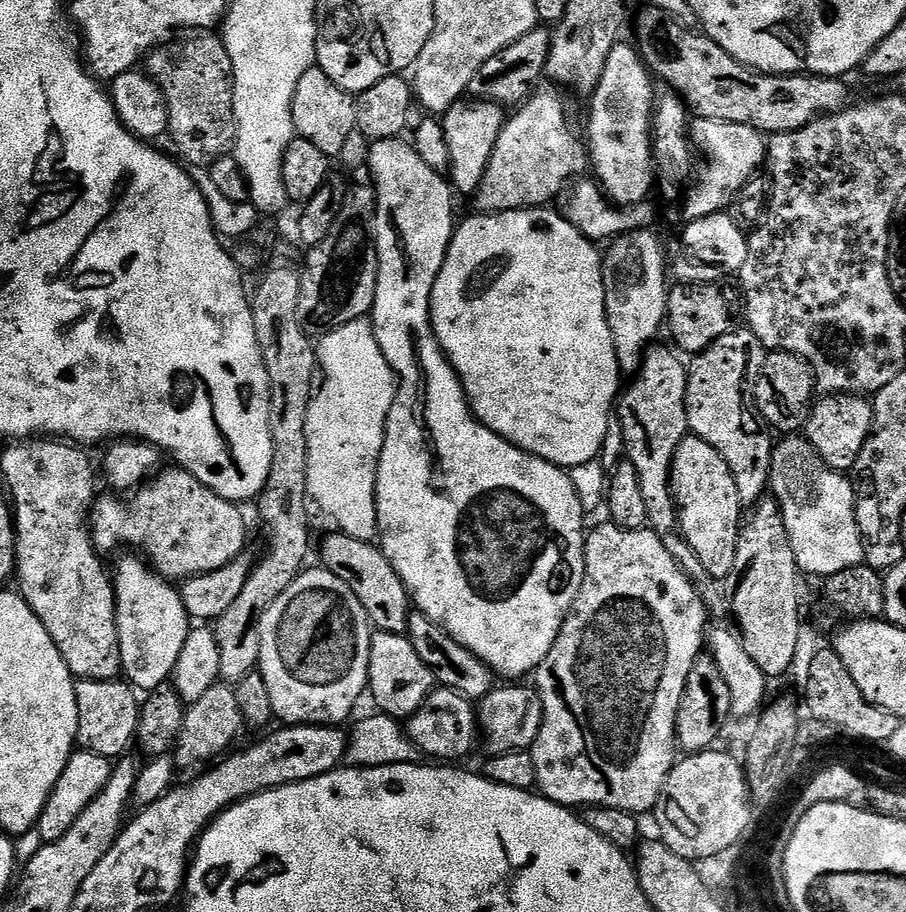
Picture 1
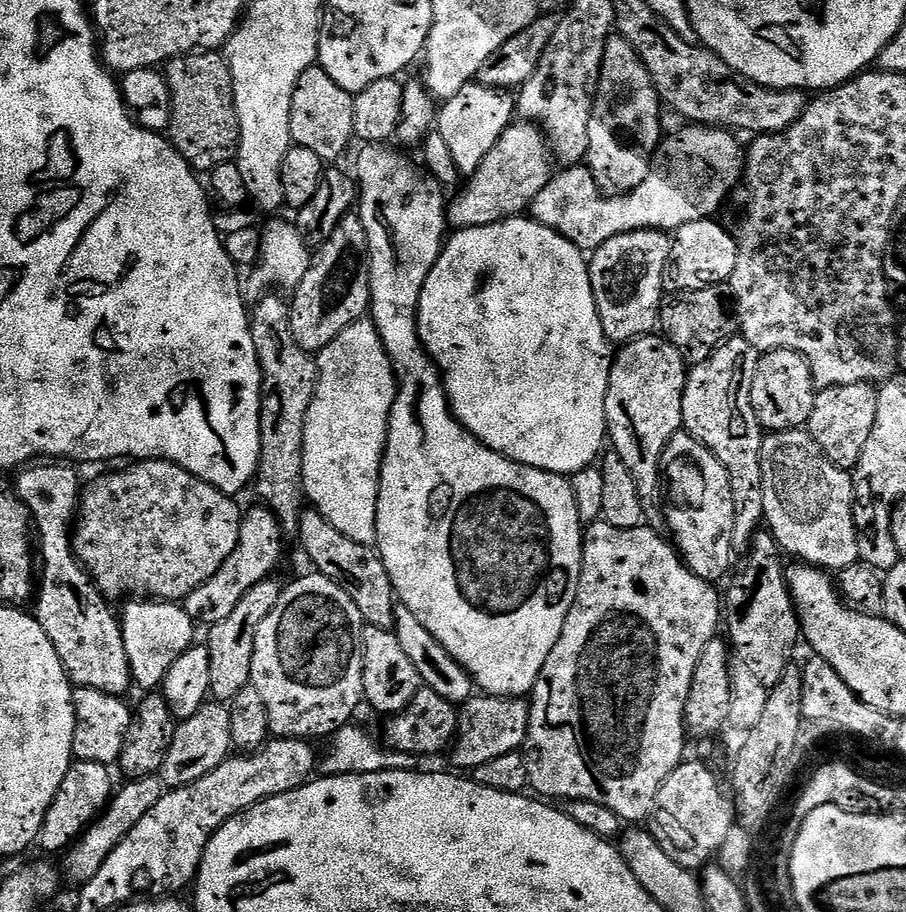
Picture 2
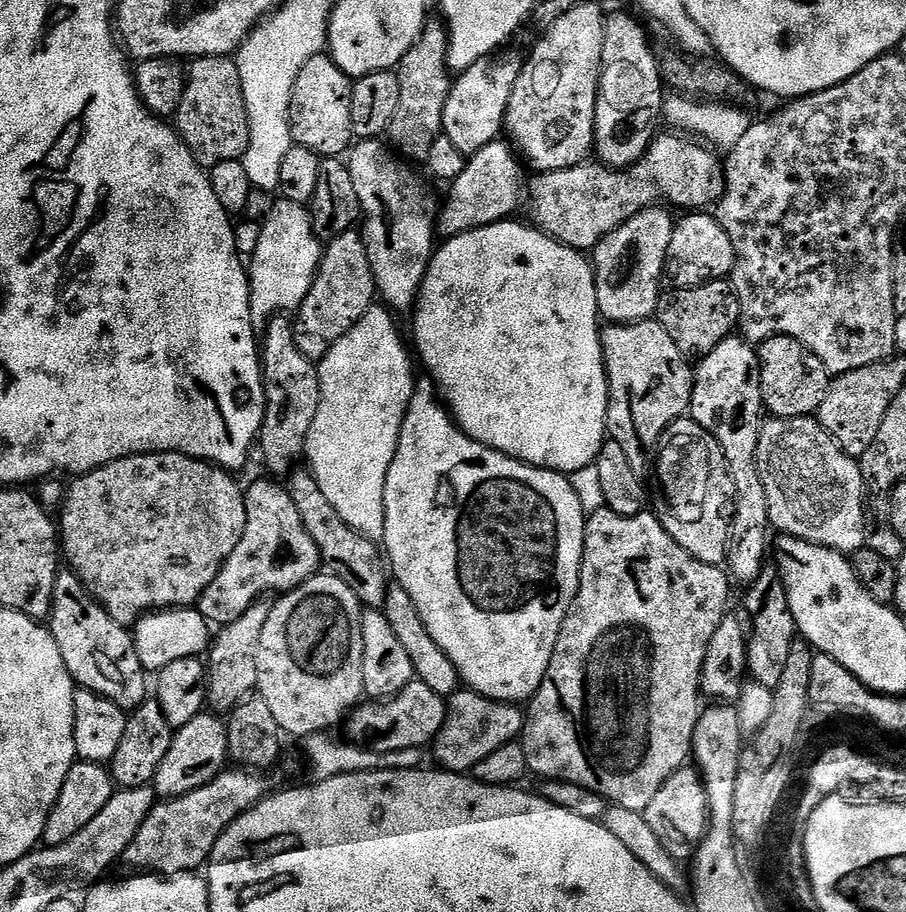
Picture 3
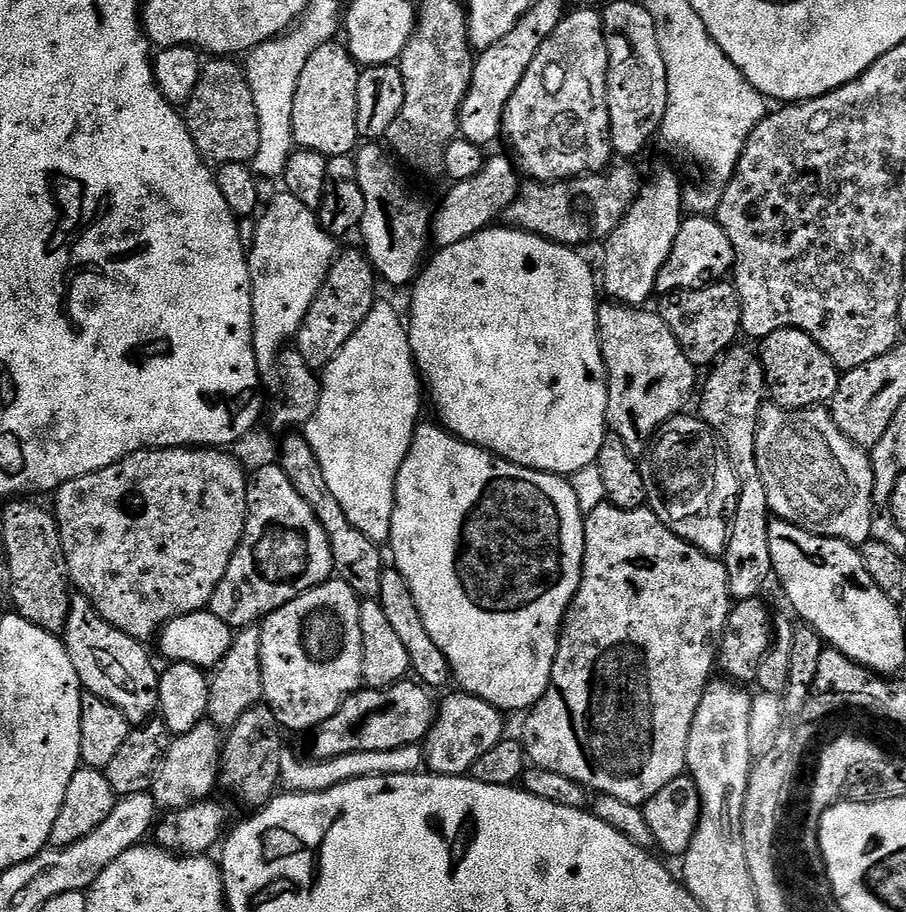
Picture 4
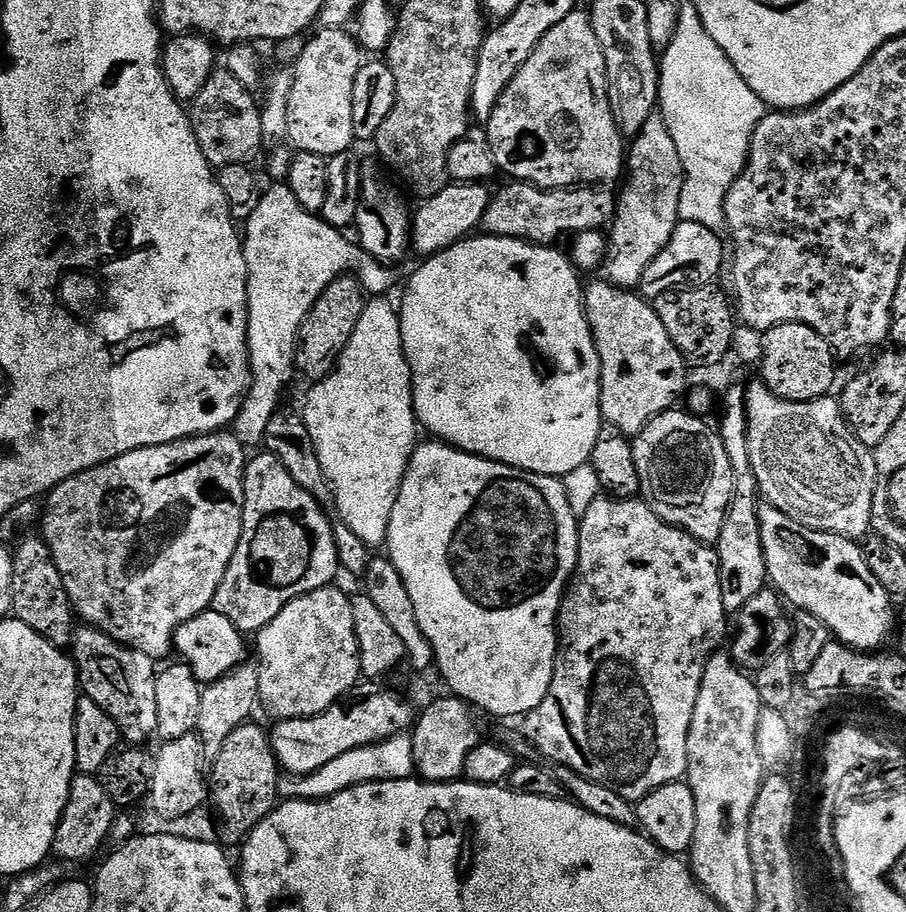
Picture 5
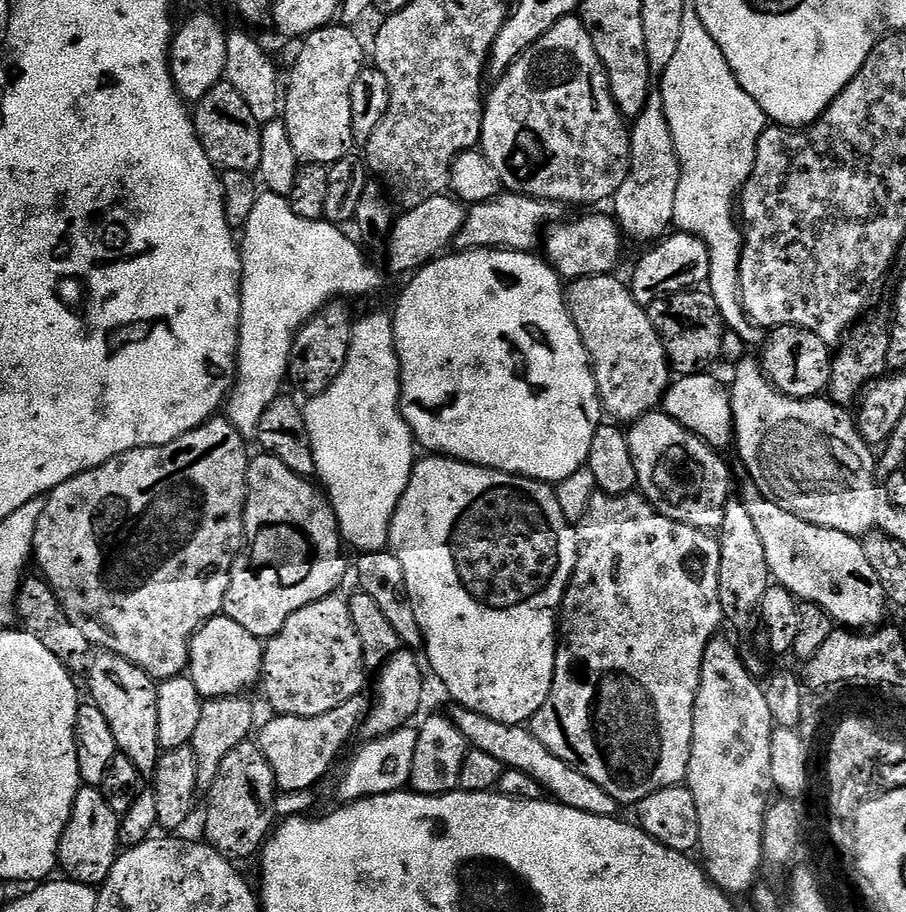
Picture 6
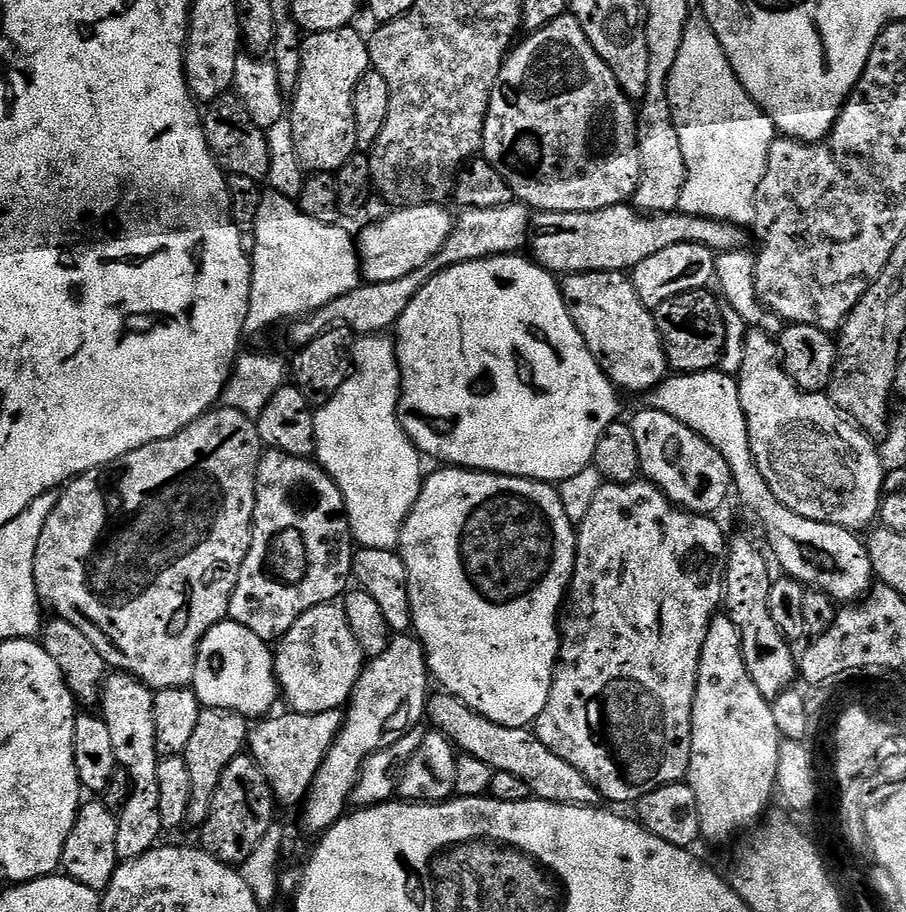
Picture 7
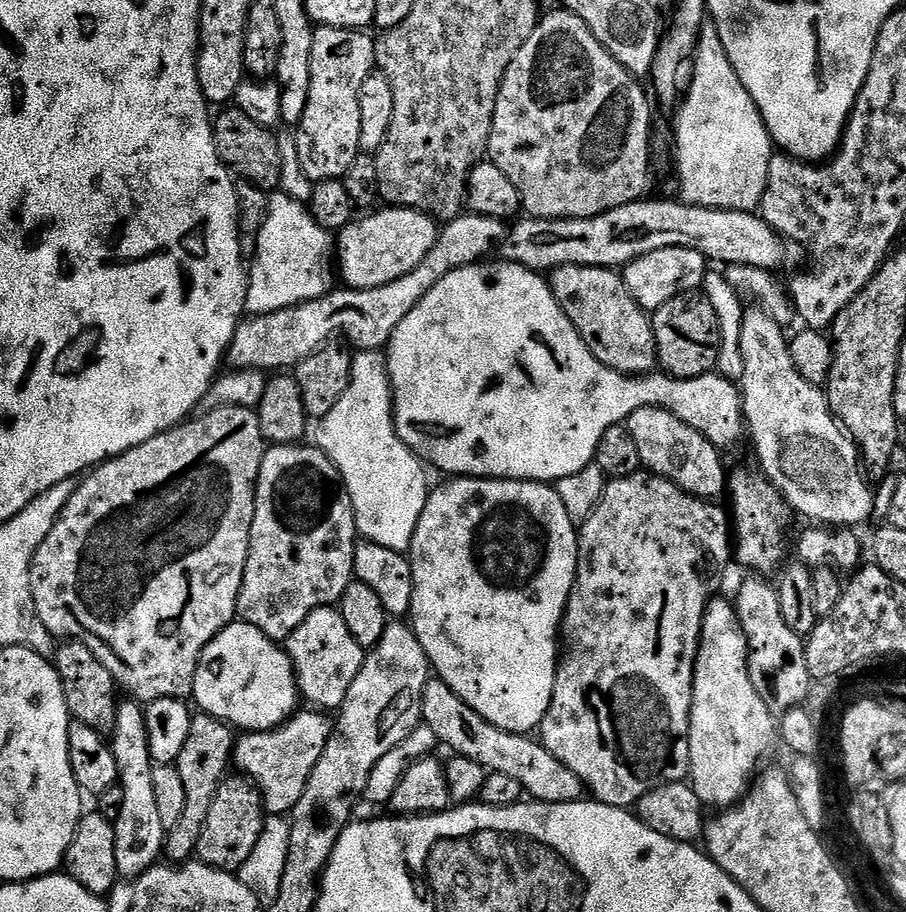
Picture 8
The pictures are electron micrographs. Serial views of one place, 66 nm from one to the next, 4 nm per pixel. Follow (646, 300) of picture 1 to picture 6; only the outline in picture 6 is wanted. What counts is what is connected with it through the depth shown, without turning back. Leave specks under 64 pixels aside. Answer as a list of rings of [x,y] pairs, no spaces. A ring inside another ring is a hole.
[[[658,90],[648,93],[646,106],[631,121],[630,135],[632,161],[626,182],[622,182],[614,197],[614,216],[629,237],[656,242],[673,227],[674,197],[678,195],[680,181],[680,159],[670,134],[670,122],[666,122],[662,94]]]

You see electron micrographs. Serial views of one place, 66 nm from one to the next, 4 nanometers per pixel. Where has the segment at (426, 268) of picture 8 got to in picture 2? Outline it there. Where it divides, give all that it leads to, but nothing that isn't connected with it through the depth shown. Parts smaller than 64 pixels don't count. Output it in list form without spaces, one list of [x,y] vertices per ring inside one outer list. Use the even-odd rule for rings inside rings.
[[[688,122],[685,128],[677,130],[673,136],[665,135],[660,141],[659,149],[654,157],[654,170],[642,182],[642,186],[632,188],[616,197],[607,196],[600,189],[601,181],[595,172],[587,166],[568,166],[557,171],[538,190],[532,200],[530,209],[531,219],[547,225],[548,228],[561,232],[568,240],[574,242],[582,250],[595,250],[605,244],[610,238],[618,234],[626,234],[643,228],[655,228],[669,234],[675,233],[677,228],[686,226],[690,222],[710,220],[717,215],[716,211],[728,200],[728,195],[741,183],[744,174],[746,148],[736,141],[737,133],[723,126],[698,124]]]

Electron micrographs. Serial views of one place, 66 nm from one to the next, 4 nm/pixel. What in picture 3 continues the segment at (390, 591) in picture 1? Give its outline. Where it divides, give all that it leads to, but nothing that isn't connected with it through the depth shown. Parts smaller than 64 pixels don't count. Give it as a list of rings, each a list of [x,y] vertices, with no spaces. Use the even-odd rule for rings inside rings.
[[[296,470],[291,473],[292,501],[294,506],[298,506],[298,514],[302,514],[305,530],[310,534],[310,538],[314,538],[314,546],[320,551],[323,567],[331,575],[346,582],[346,586],[350,586],[350,590],[354,590],[361,605],[372,610],[383,609],[390,576],[386,571],[381,549],[373,541],[367,540],[350,526],[346,526],[346,522],[342,522],[342,518],[338,518],[338,510],[334,510],[334,506],[330,506],[330,502],[326,498],[326,494],[322,494],[322,490],[315,478],[312,477],[311,471],[303,471]]]

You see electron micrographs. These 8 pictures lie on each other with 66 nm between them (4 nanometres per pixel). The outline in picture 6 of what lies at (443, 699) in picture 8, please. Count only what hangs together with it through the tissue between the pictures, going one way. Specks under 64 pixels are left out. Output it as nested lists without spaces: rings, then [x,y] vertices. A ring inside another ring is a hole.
[[[459,706],[447,709],[446,715],[466,737],[471,747],[484,750],[491,757],[498,758],[498,762],[502,762],[505,768],[517,768],[522,770],[522,774],[530,774],[530,778],[538,781],[553,801],[595,816],[616,818],[621,815],[622,805],[610,794],[606,794],[606,790],[602,790],[602,786],[598,786],[598,782],[590,782],[590,778],[586,778],[578,770],[574,770],[574,766],[570,766],[566,762],[562,762],[562,758],[550,754],[550,750],[546,750],[546,746],[542,746],[542,742],[538,742],[536,735],[527,727],[519,724],[503,724],[494,718],[486,718],[474,710]]]

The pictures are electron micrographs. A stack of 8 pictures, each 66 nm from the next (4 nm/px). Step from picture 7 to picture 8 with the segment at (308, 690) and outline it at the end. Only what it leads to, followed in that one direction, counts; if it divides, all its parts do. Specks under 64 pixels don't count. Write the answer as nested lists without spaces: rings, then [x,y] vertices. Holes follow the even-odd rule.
[[[332,606],[314,610],[292,631],[286,641],[286,651],[296,672],[296,687],[309,700],[309,705],[320,710],[339,710],[358,670],[362,670],[366,649],[350,634],[350,626],[342,614]]]

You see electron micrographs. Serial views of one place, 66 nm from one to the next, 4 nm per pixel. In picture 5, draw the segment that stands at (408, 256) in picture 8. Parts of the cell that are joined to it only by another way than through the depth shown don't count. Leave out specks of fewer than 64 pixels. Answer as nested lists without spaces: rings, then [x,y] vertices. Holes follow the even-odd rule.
[[[449,183],[436,196],[427,197],[420,209],[415,209],[412,216],[412,230],[410,233],[410,248],[417,252],[420,258],[436,256],[442,250],[454,246],[475,233],[481,227],[484,215],[488,209],[490,192],[487,192],[483,183],[458,184]]]

